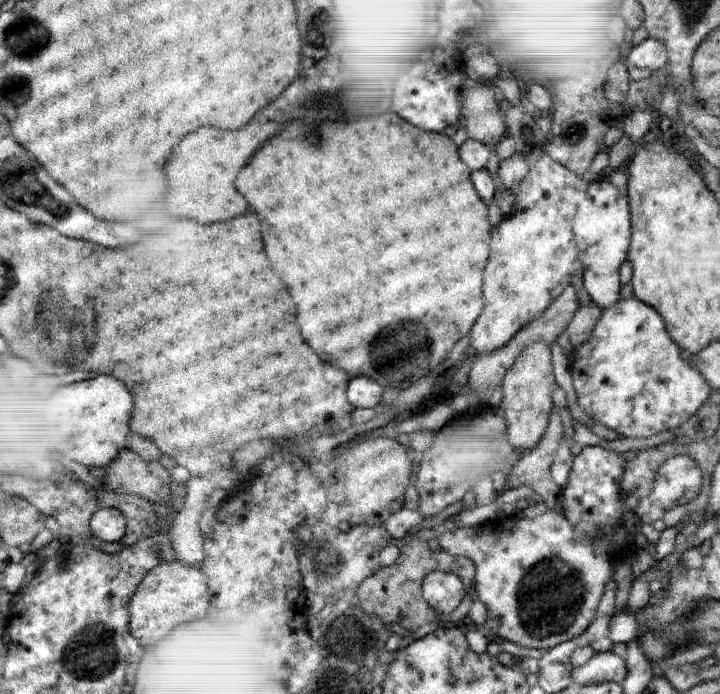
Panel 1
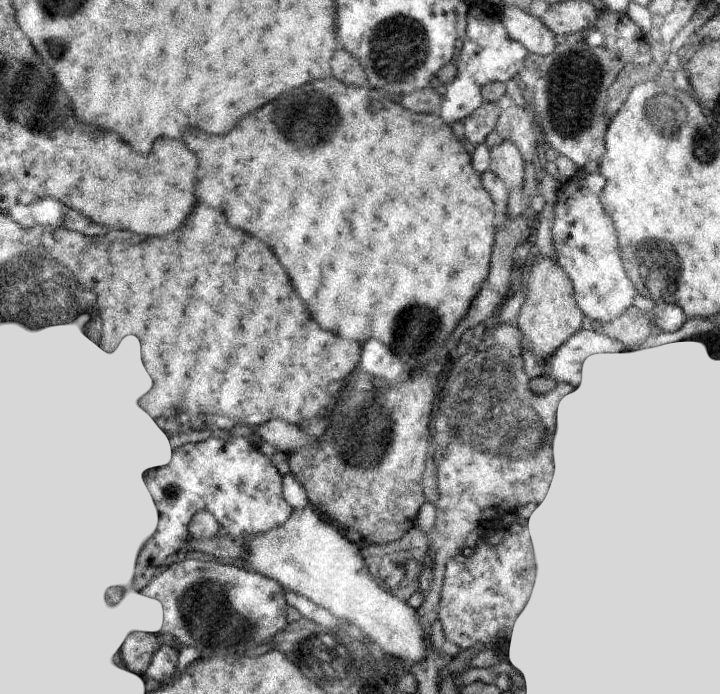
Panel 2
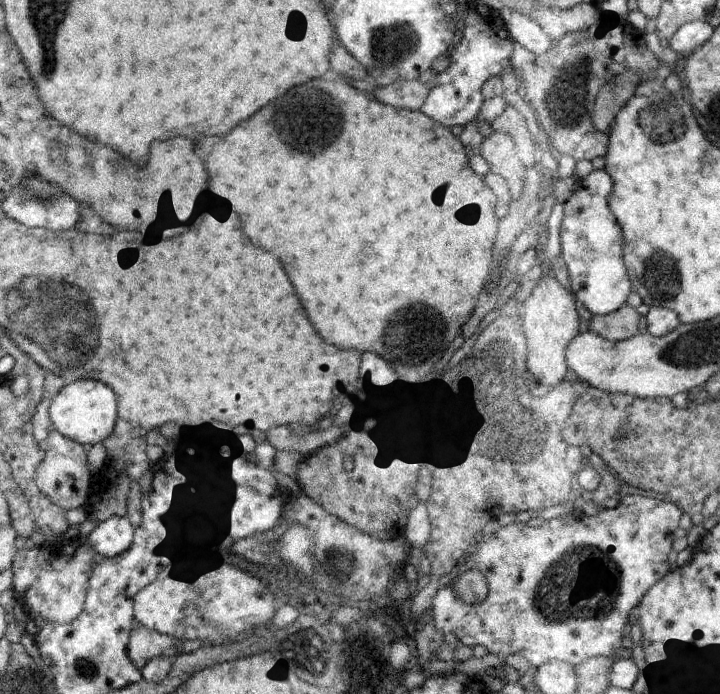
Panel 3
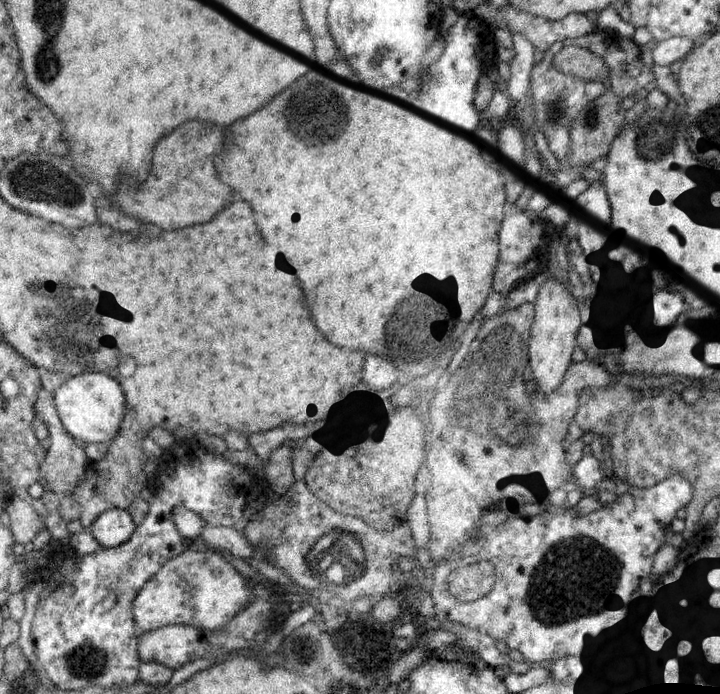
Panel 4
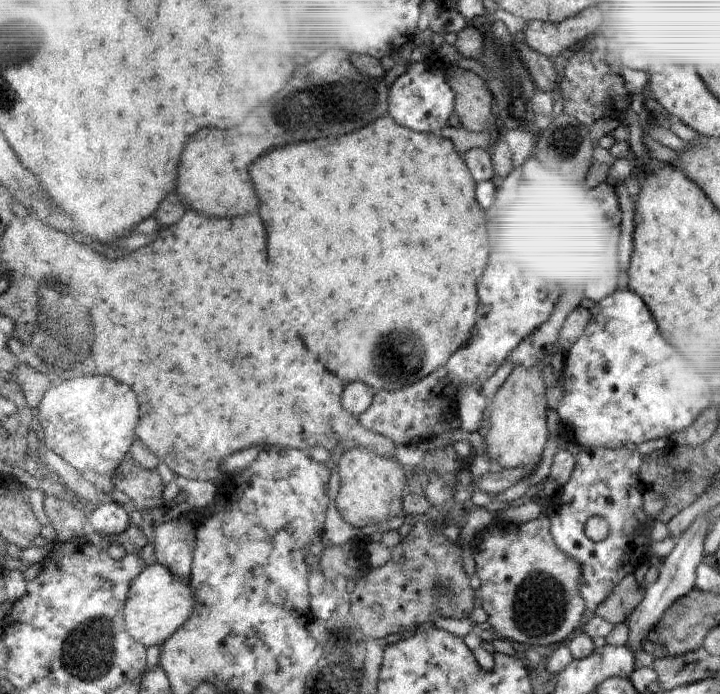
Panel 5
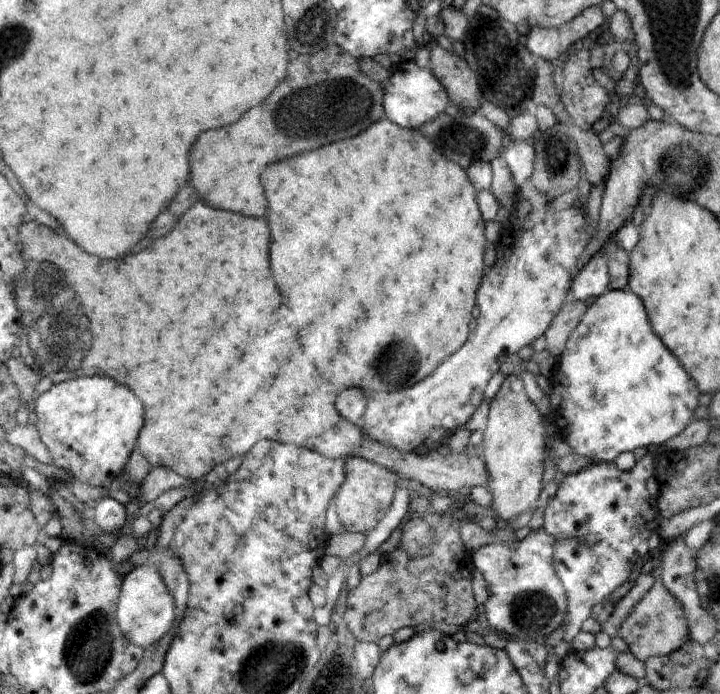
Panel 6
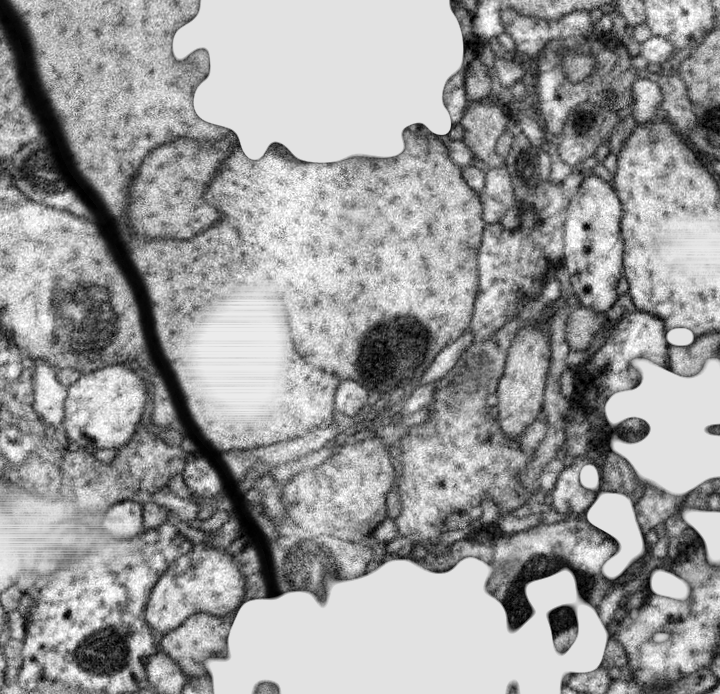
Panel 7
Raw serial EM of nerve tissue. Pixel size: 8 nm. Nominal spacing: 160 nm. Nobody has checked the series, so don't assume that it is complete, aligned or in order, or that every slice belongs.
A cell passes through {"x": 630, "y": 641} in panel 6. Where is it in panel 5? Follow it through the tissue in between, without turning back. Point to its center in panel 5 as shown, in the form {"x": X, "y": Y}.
{"x": 682, "y": 629}

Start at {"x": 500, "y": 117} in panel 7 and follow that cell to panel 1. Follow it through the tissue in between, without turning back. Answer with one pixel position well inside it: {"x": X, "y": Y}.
{"x": 484, "y": 119}

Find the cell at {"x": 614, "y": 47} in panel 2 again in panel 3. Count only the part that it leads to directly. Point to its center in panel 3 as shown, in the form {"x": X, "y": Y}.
{"x": 562, "y": 85}

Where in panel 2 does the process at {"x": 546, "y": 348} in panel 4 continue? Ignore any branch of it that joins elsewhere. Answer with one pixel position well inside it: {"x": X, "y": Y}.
{"x": 549, "y": 317}

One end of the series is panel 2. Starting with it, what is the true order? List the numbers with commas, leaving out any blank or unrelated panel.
2, 3, 4, 7, 1, 5, 6

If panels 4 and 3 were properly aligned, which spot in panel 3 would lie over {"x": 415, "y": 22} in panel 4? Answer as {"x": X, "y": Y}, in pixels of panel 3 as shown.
{"x": 420, "y": 14}

